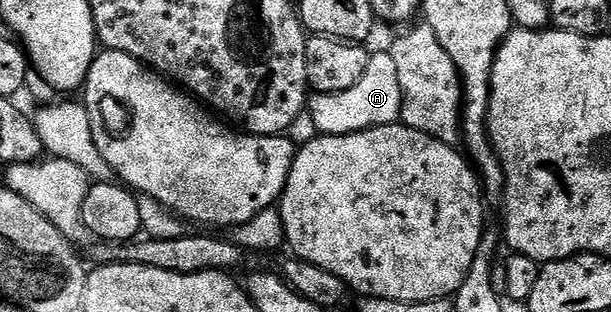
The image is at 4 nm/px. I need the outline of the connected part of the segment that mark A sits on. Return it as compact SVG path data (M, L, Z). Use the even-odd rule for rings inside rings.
M387 49L379 52L376 50L372 54L361 81L357 81L353 89L345 89L345 93L312 94L306 110L319 135L352 135L374 127L384 127L400 122L401 113L401 82L397 75L396 62Z

